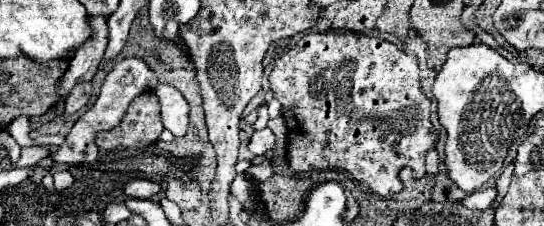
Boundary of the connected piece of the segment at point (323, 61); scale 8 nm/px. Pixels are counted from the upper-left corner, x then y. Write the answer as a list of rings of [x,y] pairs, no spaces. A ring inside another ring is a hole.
[[[309,33],[275,61],[269,85],[283,105],[283,117],[289,127],[287,159],[293,171],[345,169],[355,181],[369,185],[373,193],[383,197],[391,197],[403,189],[399,179],[403,167],[409,167],[415,179],[425,177],[425,151],[437,141],[437,133],[429,121],[431,101],[421,91],[417,59],[397,45],[367,35]]]

